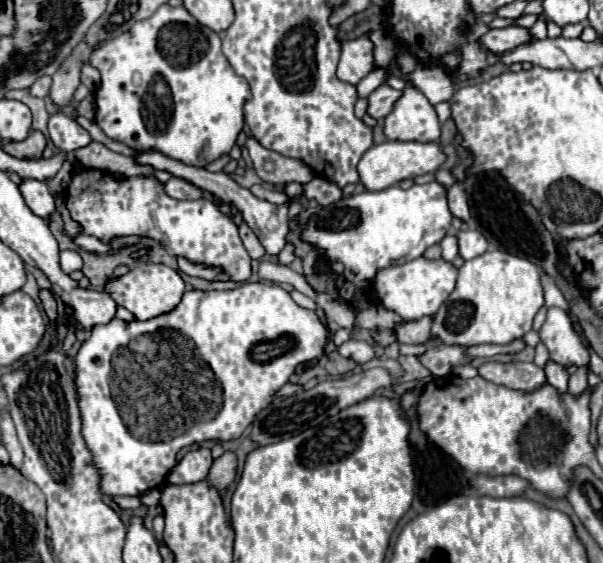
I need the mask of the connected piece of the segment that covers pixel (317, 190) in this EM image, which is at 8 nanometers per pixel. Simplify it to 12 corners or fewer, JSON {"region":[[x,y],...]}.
{"region":[[313,178],[303,186],[305,196],[317,196],[321,206],[343,198],[339,186]]}

